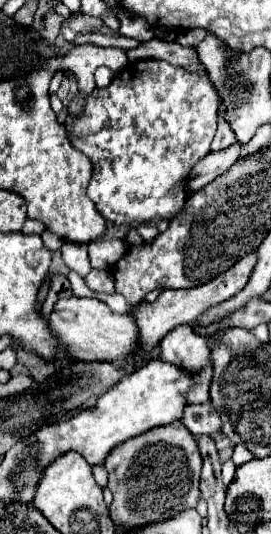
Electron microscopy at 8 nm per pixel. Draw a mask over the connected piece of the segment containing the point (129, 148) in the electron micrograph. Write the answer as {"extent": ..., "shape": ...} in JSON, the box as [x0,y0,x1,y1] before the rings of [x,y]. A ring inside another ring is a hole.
{"extent":[64,61,218,227],"shape":[[[138,61],[118,71],[108,87],[94,89],[86,97],[82,113],[68,113],[64,125],[70,143],[92,161],[88,197],[106,221],[132,227],[156,217],[172,219],[186,203],[186,173],[210,153],[210,141],[218,127],[218,93],[206,75],[166,61]]]}

